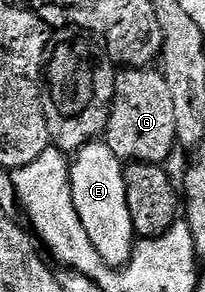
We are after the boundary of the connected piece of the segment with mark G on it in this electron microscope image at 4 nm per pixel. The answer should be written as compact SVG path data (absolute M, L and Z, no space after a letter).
M124 68L117 73L114 100L110 108L110 120L102 135L107 142L110 152L118 156L121 162L167 163L172 149L177 149L176 125L174 124L174 96L170 96L170 88L166 84L163 73L156 68Z

